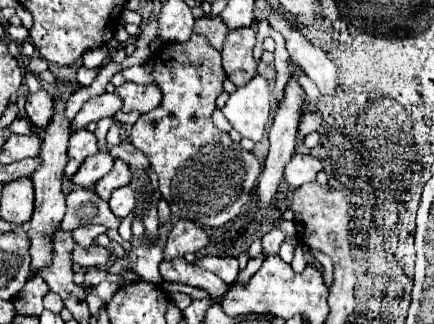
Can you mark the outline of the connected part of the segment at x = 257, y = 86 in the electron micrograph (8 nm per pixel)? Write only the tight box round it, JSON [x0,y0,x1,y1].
[223,75,271,141]

